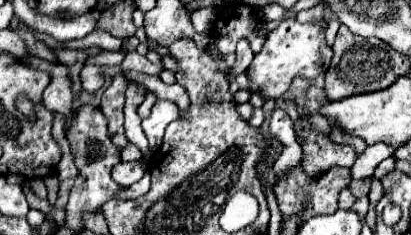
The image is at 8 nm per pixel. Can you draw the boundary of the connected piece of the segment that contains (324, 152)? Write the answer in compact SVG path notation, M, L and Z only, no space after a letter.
M304 121L294 123L296 137L304 137L300 141L304 151L304 171L310 177L316 177L316 173L324 173L324 169L330 169L332 165L354 165L358 153L352 145L336 145L328 139L328 135L316 133L316 129L310 129L310 125L304 125Z

